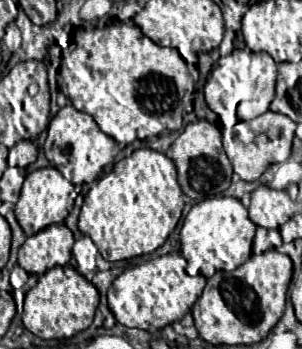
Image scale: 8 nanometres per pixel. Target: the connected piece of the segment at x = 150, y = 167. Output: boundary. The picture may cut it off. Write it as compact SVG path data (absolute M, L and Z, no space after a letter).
M140 148L114 164L112 172L88 190L78 216L78 228L92 238L106 260L128 260L160 248L176 228L182 208L184 194L178 184L174 162L162 152Z

